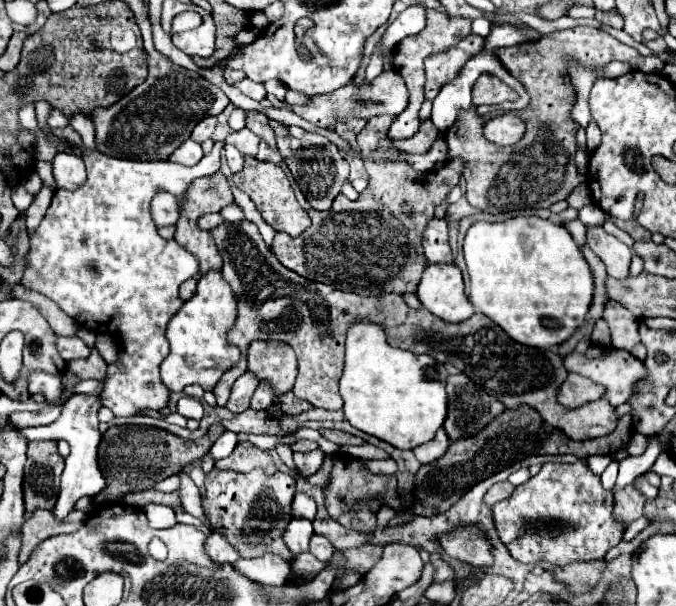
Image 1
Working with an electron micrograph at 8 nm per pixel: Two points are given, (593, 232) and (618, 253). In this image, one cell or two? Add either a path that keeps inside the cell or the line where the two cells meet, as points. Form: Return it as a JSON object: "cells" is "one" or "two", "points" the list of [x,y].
{"cells":"one","points":[[603,245]]}

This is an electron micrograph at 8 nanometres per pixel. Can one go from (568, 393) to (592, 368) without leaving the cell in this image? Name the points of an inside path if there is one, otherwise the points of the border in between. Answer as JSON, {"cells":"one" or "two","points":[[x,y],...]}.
{"cells":"two","points":[[569,372],[582,374],[584,377],[591,379],[594,383],[599,383],[600,385],[603,385],[606,388],[606,392],[603,398]]}

